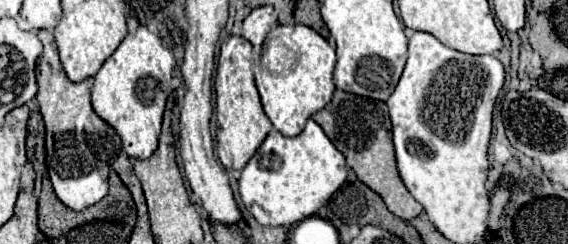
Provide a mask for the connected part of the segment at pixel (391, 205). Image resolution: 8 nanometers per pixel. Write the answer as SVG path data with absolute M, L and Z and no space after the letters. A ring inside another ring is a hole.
M336 90L330 104L316 112L312 120L322 126L332 144L346 156L346 162L350 168L354 168L358 180L382 196L386 208L392 214L400 216L402 220L412 220L422 212L422 204L412 198L398 174L390 130L392 124L388 116L388 106L384 102Z

